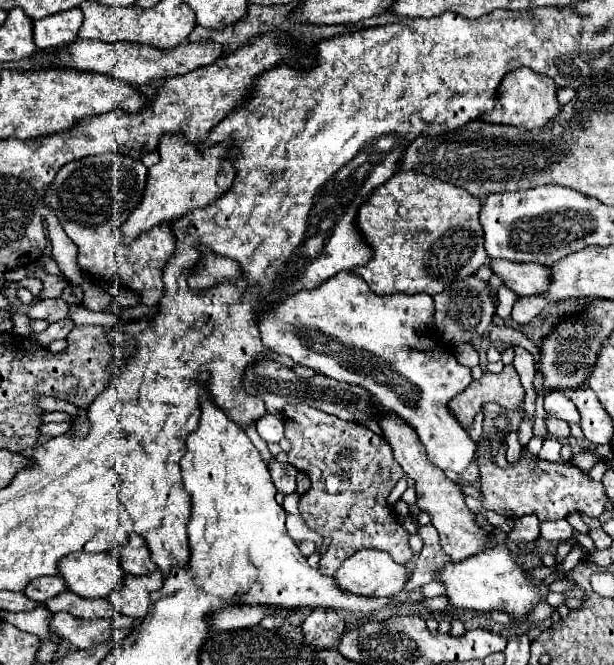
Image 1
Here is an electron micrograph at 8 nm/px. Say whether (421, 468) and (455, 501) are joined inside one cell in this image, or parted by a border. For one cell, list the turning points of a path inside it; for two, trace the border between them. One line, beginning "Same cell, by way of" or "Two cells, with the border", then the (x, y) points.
Same cell, by way of (436, 488)

